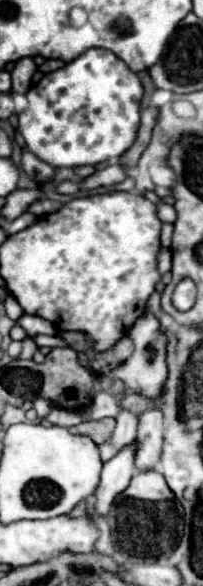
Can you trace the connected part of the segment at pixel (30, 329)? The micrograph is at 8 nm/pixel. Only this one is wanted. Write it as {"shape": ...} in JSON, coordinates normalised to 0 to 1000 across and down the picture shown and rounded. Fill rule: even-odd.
{"shape":[[[118,536],[79,553],[128,563],[138,577],[167,577],[167,573],[187,573],[187,570],[236,570],[236,573],[266,573],[266,570],[276,570],[266,553],[236,549],[236,546],[217,546],[217,543],[187,543],[187,539],[138,539],[138,536]]]}

